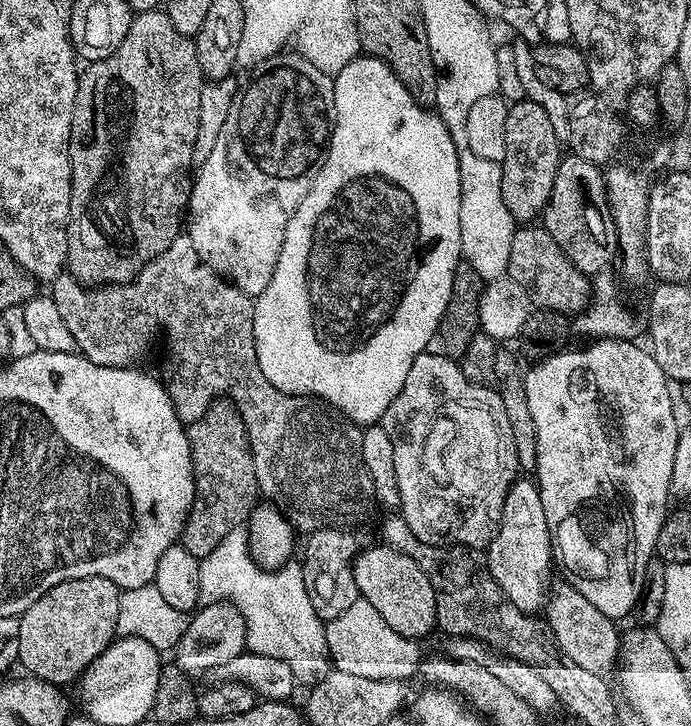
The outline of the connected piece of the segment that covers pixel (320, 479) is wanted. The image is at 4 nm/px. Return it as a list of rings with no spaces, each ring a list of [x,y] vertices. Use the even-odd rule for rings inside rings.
[[[186,234],[176,236],[162,254],[155,256],[138,273],[133,283],[89,286],[75,280],[72,273],[65,270],[50,281],[50,288],[54,306],[58,306],[58,314],[62,314],[62,322],[66,322],[66,330],[70,330],[79,355],[98,366],[123,368],[131,365],[135,361],[132,359],[143,350],[152,328],[161,324],[172,351],[172,377],[167,377],[166,387],[178,418],[186,426],[198,422],[220,397],[235,404],[248,435],[259,495],[281,509],[297,533],[311,534],[317,528],[347,529],[356,526],[352,524],[362,523],[371,514],[374,493],[360,449],[361,425],[349,420],[333,404],[317,400],[315,396],[291,396],[270,386],[256,361],[253,297],[242,294],[242,290],[229,284],[223,276],[211,272],[198,258],[198,250],[194,250],[194,242],[190,242]]]

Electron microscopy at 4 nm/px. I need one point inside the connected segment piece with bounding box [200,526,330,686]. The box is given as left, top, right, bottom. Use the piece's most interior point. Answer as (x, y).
(280, 620)

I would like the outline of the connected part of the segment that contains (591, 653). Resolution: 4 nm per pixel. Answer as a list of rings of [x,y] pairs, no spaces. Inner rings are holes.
[[[571,582],[553,583],[546,601],[546,623],[548,630],[556,640],[556,647],[570,662],[578,662],[582,670],[590,670],[599,674],[613,671],[620,654],[621,633],[616,633],[617,625],[598,606],[593,606],[578,594]]]

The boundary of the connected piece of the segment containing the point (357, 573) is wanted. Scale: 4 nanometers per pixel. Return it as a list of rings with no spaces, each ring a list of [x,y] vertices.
[[[387,546],[379,547],[365,547],[352,566],[359,599],[370,602],[370,606],[382,614],[390,630],[402,634],[407,640],[419,641],[420,636],[436,628],[434,586],[430,586],[430,578],[426,578],[422,566],[418,566],[413,556]]]

